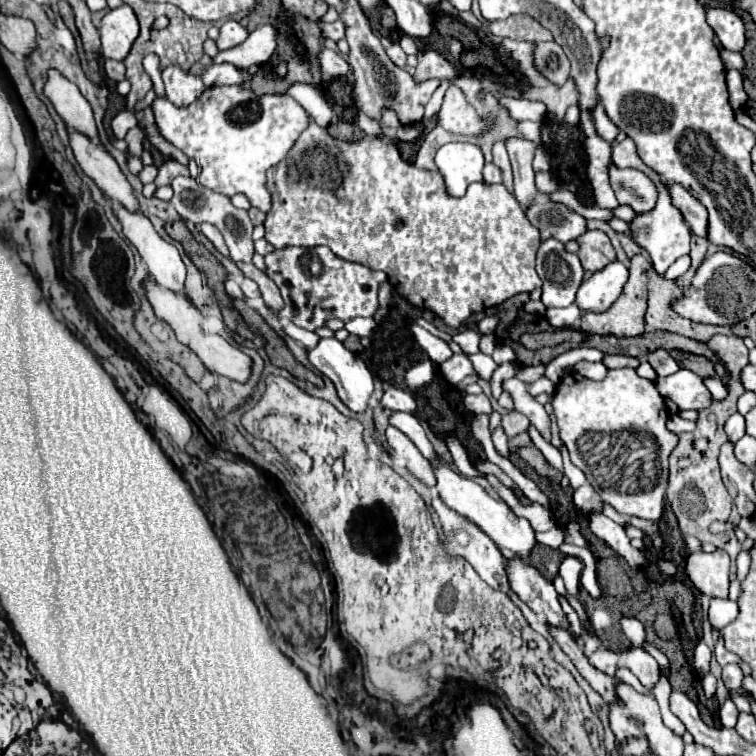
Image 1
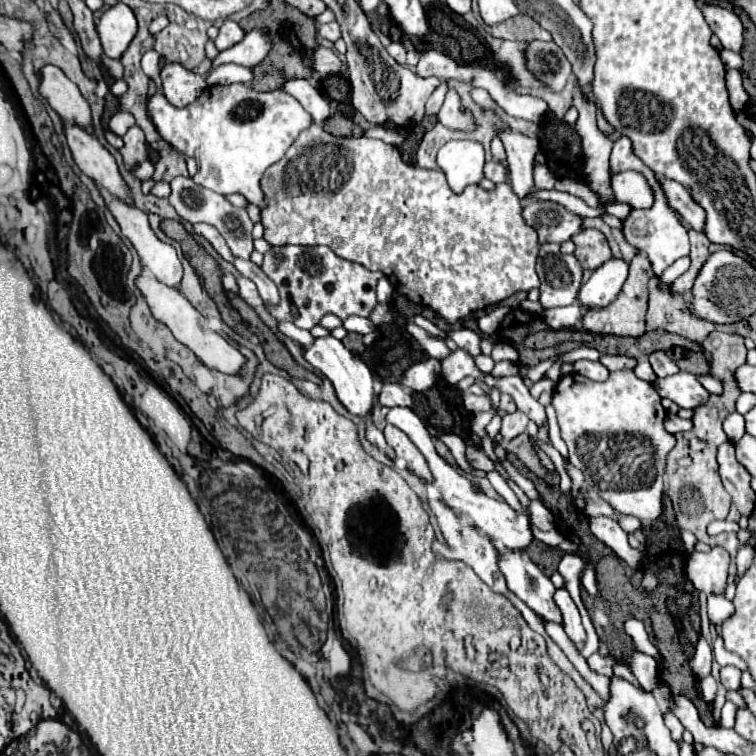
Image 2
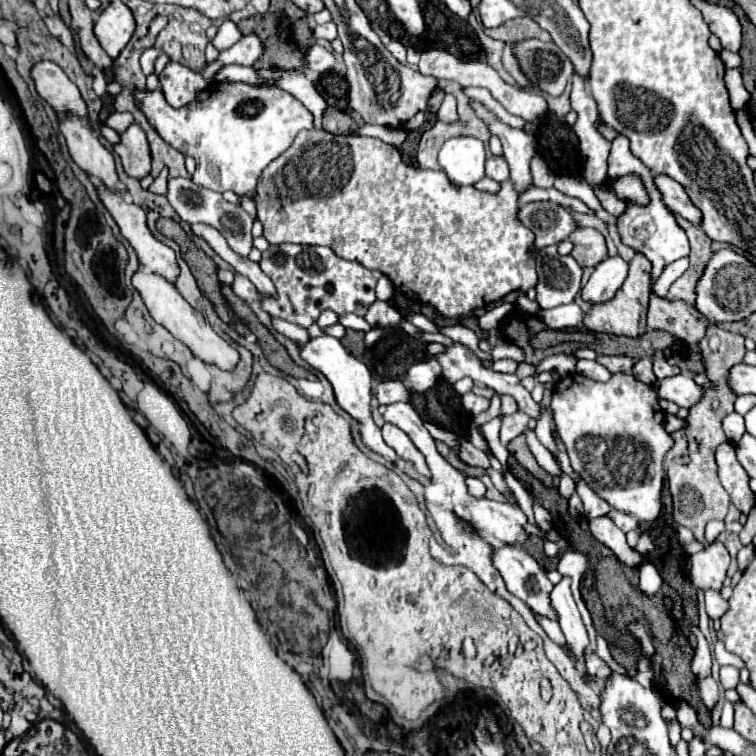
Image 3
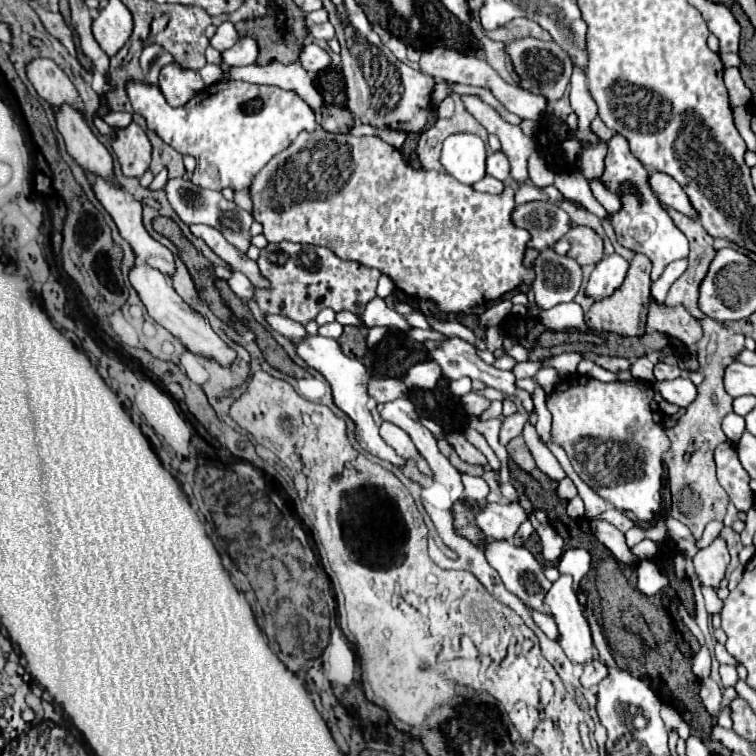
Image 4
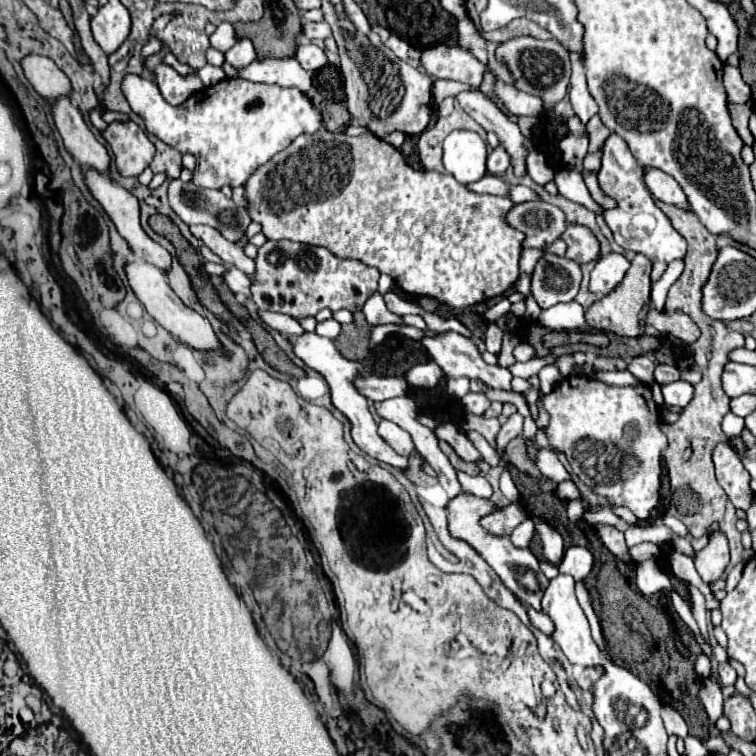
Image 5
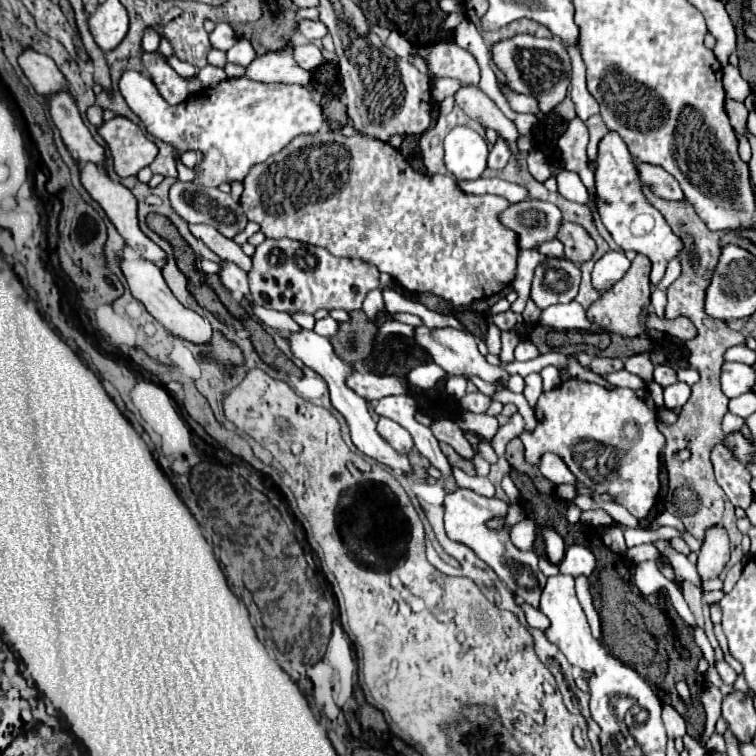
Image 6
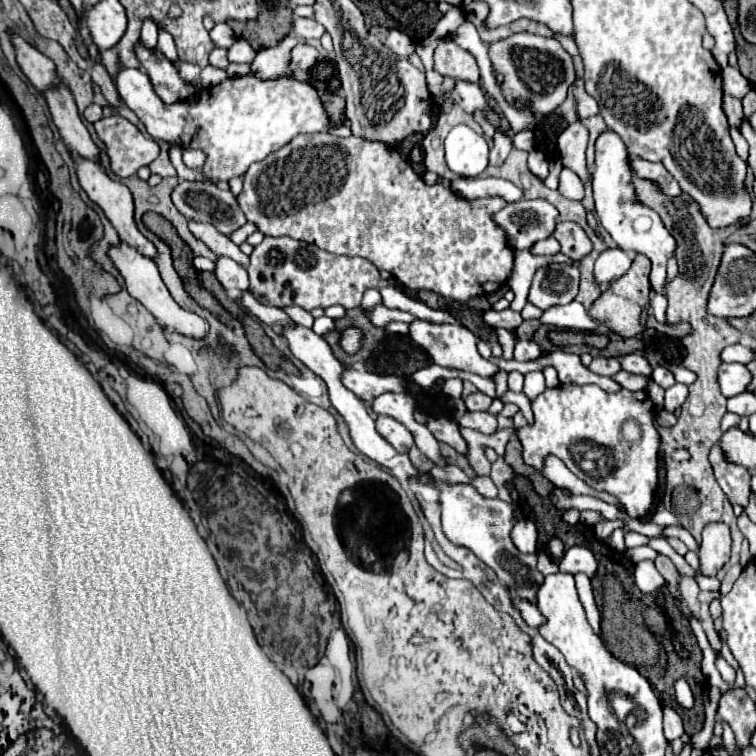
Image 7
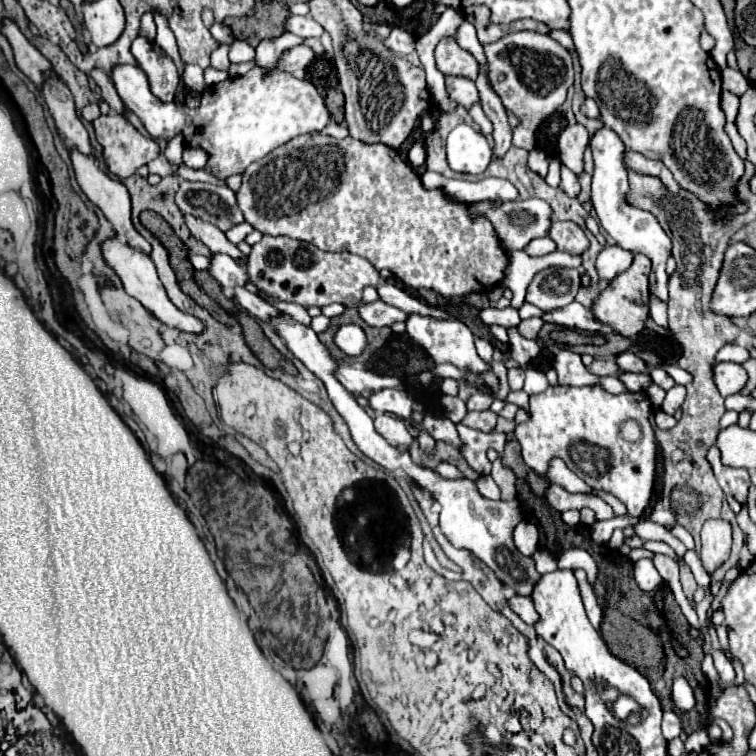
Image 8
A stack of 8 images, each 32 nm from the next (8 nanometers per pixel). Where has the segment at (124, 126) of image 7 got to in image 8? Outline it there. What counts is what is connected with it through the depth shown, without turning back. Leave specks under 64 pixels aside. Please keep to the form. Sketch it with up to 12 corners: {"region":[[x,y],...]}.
{"region":[[120,114],[92,122],[108,172],[132,176],[160,154]]}

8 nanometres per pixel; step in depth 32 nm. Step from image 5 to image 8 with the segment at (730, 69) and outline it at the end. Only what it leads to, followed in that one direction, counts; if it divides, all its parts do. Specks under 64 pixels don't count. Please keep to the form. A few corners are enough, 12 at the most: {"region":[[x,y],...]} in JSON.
{"region":[[722,70],[722,88],[736,96],[748,90],[740,70]]}

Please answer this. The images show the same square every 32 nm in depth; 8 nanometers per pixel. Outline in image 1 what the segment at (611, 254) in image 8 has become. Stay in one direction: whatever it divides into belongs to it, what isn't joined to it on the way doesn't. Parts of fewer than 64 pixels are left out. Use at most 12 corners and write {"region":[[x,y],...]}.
{"region":[[614,260],[582,282],[576,304],[604,312],[620,296],[628,268]]}

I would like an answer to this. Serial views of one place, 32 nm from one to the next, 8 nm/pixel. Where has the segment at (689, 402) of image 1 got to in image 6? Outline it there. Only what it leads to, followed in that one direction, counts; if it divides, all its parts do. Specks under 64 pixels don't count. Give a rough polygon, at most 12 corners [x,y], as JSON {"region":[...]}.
{"region":[[676,382],[664,388],[664,406],[676,410],[686,404],[690,386]]}

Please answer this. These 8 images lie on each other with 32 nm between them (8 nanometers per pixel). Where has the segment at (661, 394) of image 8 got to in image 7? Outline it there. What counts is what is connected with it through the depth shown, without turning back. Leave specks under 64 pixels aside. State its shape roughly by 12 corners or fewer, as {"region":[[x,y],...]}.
{"region":[[650,380],[646,391],[655,409],[662,409],[665,390]]}

